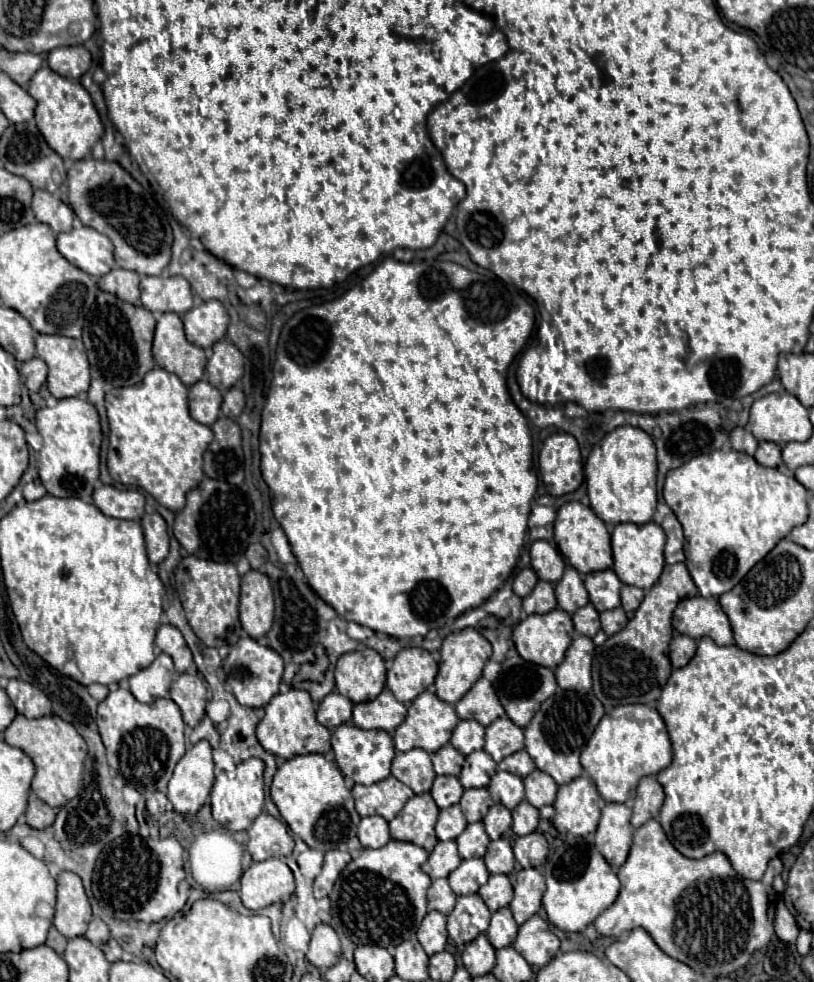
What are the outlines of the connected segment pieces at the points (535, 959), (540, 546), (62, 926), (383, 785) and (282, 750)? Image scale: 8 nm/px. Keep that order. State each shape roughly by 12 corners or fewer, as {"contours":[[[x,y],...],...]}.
{"contours":[[[536,914],[520,926],[514,948],[544,966],[560,940]],[[536,540],[532,568],[540,580],[556,584],[564,558],[554,544]],[[74,872],[58,878],[54,926],[66,938],[84,936],[92,908]],[[394,776],[372,786],[354,784],[360,816],[390,822],[414,796]],[[276,694],[256,728],[286,760],[330,750],[310,694]]]}

